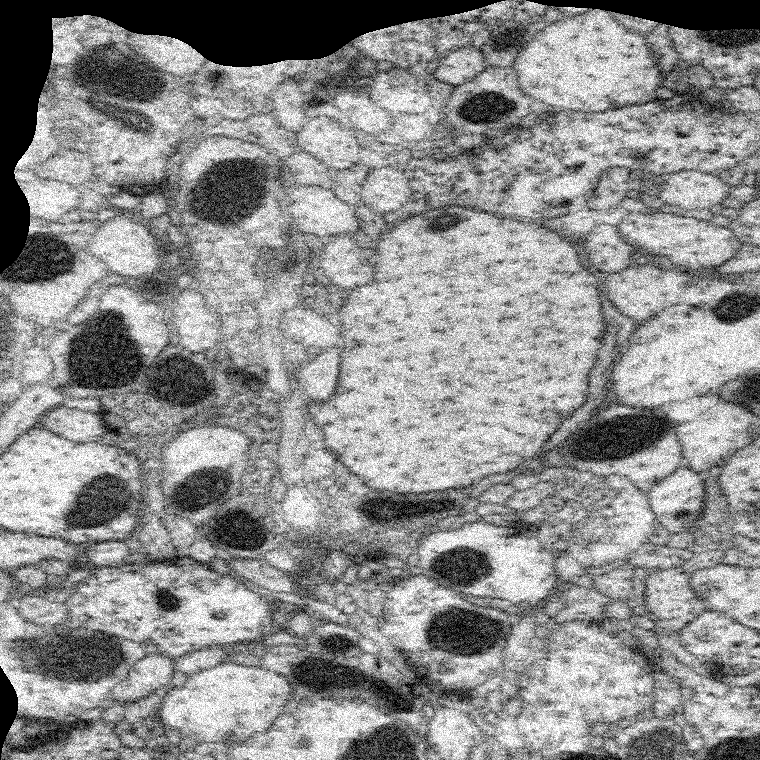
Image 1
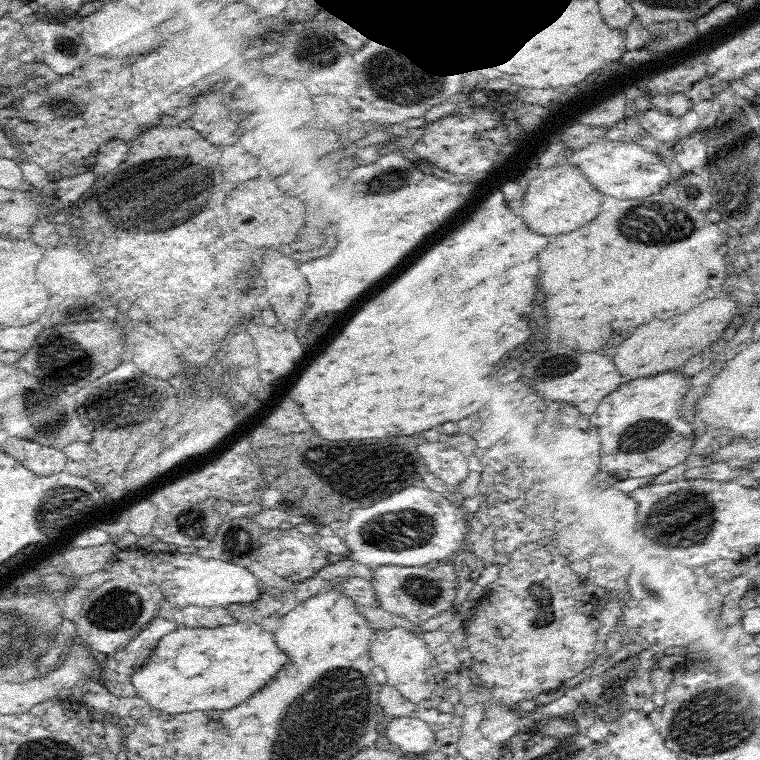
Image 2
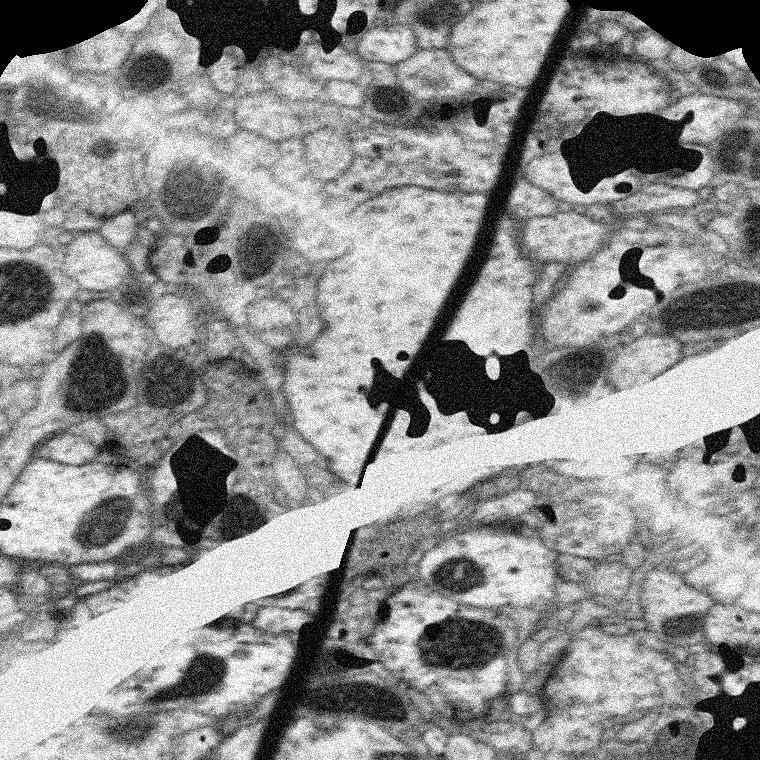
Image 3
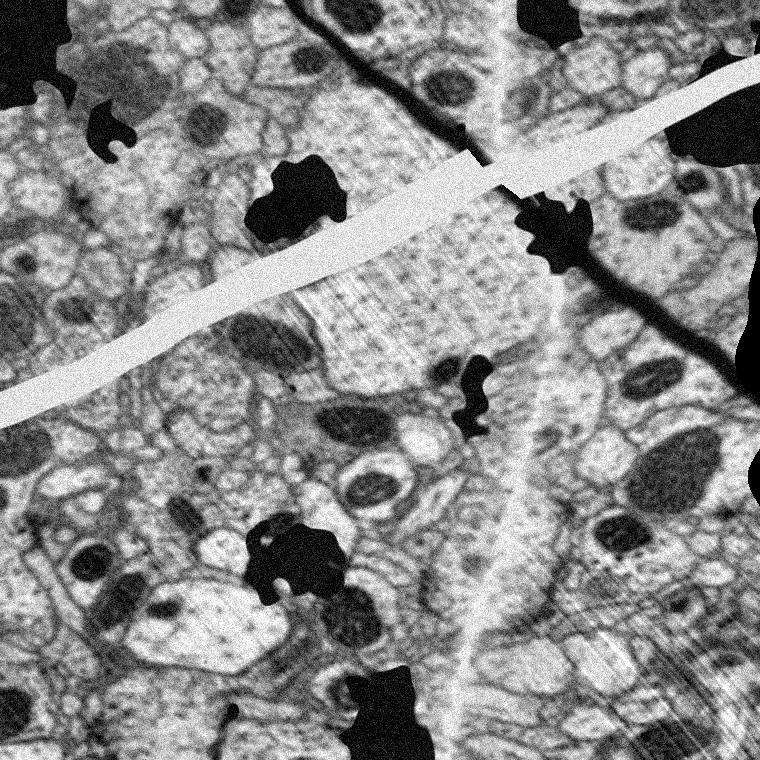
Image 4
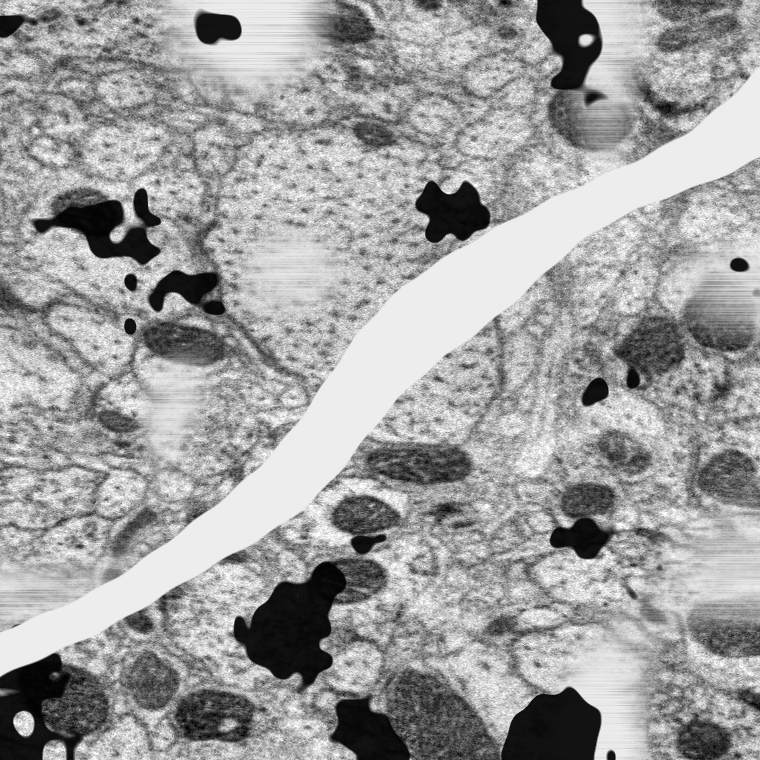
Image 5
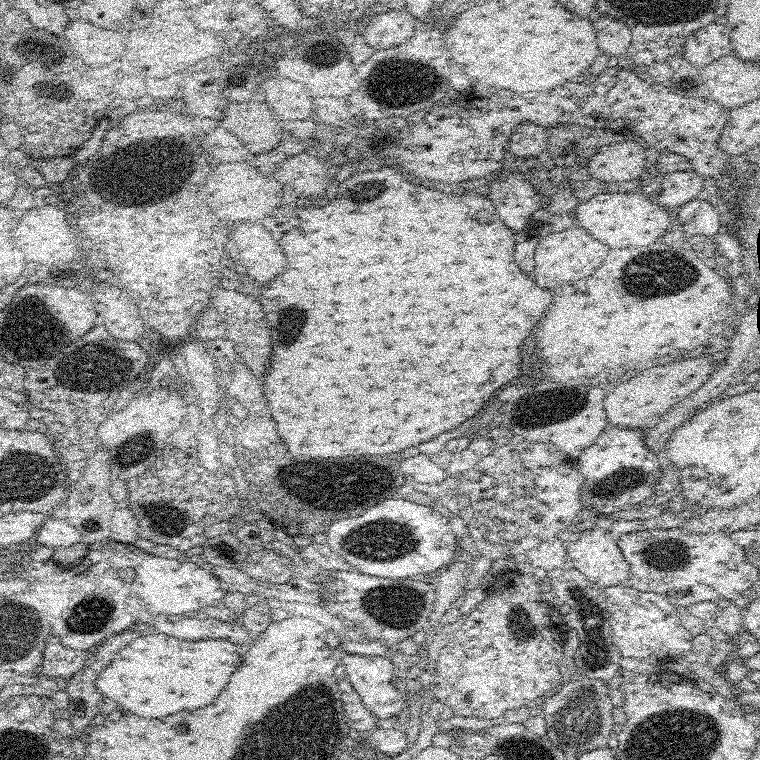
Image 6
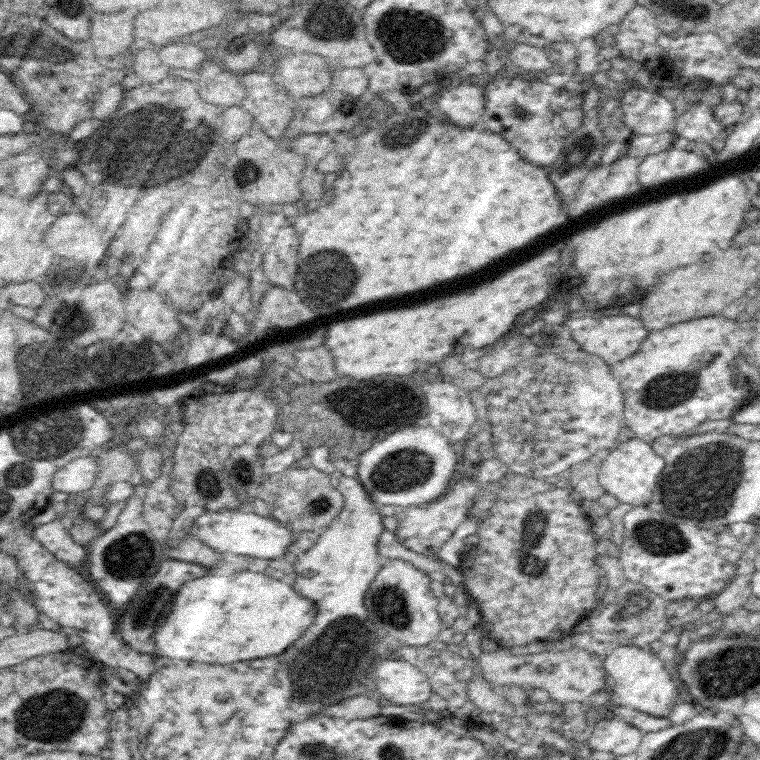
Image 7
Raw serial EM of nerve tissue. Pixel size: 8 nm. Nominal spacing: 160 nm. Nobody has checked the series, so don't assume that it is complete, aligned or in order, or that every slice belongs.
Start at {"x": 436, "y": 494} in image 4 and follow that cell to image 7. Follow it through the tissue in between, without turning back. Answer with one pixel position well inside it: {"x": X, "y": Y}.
{"x": 425, "y": 532}

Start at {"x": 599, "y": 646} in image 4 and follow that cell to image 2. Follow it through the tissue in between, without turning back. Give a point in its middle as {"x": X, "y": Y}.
{"x": 633, "y": 738}

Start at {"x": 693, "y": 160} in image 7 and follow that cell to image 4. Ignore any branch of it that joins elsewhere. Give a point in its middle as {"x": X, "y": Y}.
{"x": 642, "y": 168}

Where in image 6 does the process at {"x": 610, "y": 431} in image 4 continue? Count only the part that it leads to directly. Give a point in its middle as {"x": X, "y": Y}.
{"x": 597, "y": 554}

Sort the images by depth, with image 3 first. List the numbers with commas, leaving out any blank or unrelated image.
3, 1, 5, 6, 2, 7, 4

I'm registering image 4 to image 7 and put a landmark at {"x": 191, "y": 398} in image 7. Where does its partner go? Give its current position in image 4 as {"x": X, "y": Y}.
{"x": 163, "y": 415}

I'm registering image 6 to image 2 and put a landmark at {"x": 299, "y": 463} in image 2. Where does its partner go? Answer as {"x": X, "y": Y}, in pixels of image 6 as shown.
{"x": 286, "y": 472}

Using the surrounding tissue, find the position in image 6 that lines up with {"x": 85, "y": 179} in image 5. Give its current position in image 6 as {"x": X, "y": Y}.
{"x": 652, "y": 250}

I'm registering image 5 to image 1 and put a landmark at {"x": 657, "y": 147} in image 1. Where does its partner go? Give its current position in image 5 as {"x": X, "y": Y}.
{"x": 161, "y": 44}

